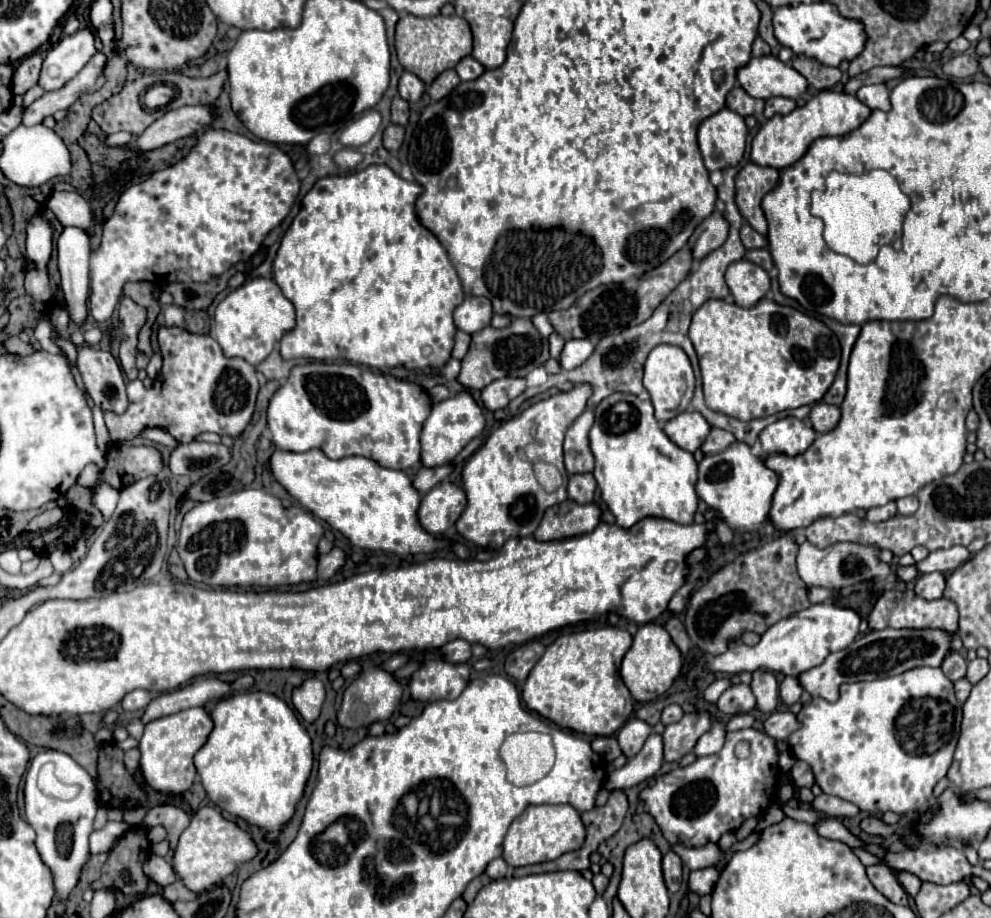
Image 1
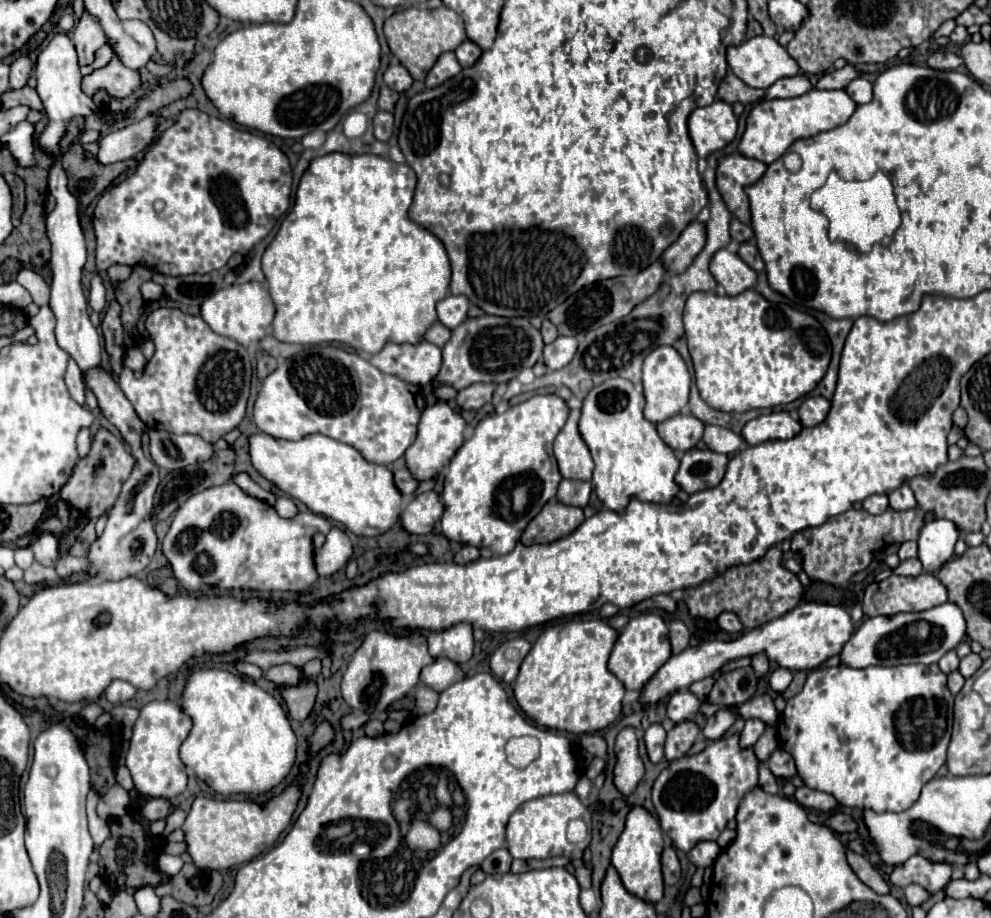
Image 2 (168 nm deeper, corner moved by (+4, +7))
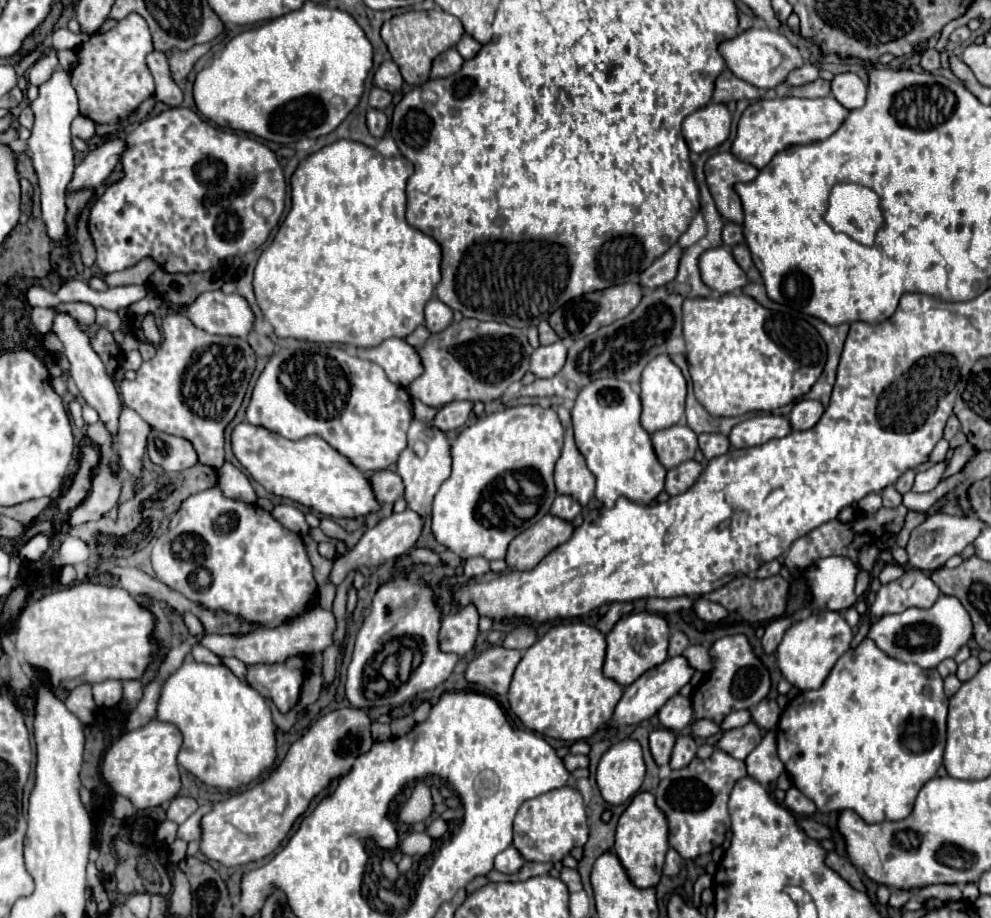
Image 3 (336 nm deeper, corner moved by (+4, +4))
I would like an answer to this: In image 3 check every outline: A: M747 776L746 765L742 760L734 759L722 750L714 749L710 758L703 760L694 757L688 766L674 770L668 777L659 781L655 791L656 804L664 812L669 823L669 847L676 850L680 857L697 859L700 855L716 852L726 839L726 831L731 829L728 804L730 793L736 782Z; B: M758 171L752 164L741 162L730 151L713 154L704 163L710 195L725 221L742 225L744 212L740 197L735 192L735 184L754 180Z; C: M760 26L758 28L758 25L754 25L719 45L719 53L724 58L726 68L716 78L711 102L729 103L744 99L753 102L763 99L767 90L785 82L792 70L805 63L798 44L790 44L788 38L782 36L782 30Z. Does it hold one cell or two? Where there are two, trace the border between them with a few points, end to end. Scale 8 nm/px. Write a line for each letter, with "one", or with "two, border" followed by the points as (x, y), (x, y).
A: one
B: one
C: two, border (726, 68), (730, 69), (738, 77), (766, 90)

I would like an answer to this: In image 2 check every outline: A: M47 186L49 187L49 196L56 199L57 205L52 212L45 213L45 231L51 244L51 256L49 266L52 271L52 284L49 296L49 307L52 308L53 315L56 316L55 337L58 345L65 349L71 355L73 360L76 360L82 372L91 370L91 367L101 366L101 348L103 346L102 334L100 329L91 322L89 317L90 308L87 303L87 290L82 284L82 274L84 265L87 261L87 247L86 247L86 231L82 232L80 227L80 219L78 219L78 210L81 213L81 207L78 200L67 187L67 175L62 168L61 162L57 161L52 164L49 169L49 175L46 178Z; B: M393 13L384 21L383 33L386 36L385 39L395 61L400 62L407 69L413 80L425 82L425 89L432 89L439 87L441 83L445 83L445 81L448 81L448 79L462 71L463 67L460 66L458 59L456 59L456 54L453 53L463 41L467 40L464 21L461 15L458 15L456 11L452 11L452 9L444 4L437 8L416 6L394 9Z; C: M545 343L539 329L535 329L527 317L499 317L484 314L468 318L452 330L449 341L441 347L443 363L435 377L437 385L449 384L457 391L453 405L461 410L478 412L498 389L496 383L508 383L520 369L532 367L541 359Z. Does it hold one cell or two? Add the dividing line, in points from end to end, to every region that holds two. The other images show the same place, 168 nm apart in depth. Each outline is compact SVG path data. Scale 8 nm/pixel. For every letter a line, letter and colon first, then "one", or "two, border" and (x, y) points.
A: one
B: two, border (452, 51), (447, 50), (435, 61), (427, 72), (425, 81)
C: two, border (495, 383), (493, 381), (474, 382), (457, 391)

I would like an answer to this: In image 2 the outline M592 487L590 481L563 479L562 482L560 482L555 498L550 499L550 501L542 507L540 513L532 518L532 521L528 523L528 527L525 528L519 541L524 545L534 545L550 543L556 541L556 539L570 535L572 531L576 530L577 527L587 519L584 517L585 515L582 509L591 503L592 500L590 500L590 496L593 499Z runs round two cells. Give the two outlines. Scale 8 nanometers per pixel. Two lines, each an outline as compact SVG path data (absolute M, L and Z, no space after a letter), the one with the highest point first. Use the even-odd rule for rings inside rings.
M563 479L558 487L555 499L565 503L565 505L584 508L591 503L590 496L593 499L592 487L590 481Z
M552 498L528 523L519 541L524 545L550 543L570 535L587 518L581 507L565 505Z

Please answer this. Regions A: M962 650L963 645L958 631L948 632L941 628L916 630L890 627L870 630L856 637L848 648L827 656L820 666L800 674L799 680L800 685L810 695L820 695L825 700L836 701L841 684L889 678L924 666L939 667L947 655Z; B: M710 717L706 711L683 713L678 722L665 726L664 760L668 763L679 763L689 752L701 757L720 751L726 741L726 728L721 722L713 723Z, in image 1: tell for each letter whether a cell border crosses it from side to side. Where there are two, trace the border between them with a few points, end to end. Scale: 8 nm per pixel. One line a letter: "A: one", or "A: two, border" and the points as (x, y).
A: one
B: two, border (713, 723), (697, 740), (691, 751)

